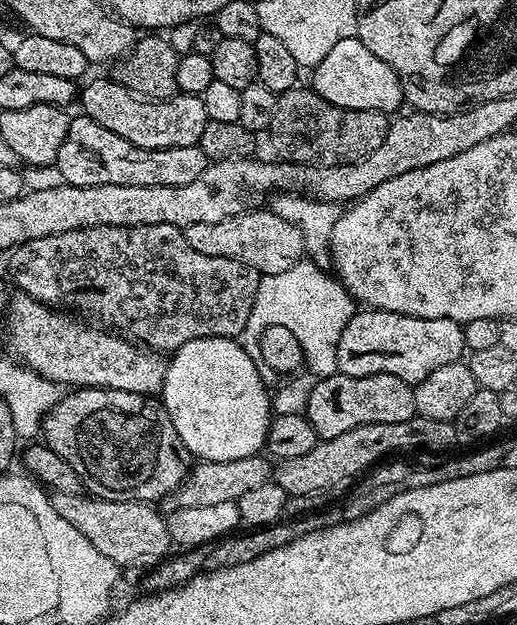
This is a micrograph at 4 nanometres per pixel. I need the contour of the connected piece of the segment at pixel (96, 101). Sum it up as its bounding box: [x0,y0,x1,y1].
[80,77,209,151]

